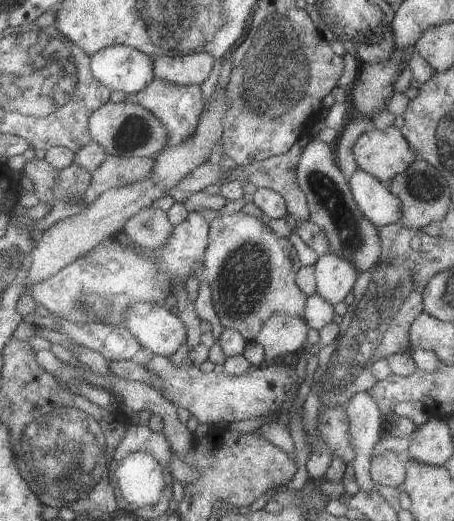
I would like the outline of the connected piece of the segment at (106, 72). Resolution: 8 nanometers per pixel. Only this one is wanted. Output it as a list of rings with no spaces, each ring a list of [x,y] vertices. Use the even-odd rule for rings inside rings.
[[[113,45],[91,56],[95,77],[113,93],[135,95],[155,81],[155,61],[139,49]]]

